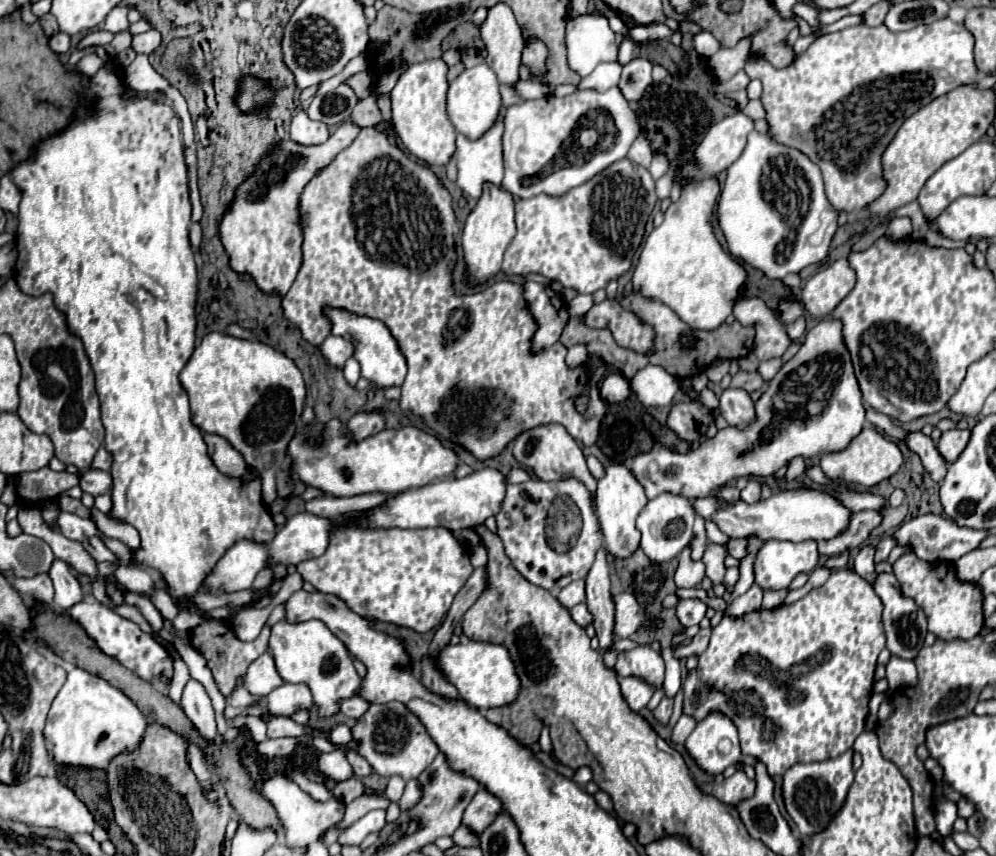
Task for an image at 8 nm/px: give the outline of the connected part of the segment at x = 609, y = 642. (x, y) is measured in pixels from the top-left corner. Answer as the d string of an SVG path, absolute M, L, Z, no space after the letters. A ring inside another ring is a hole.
M605 548L597 552L595 564L589 570L585 582L587 582L587 606L589 606L589 612L593 614L593 626L597 630L599 650L607 652L615 644L615 638L613 638L615 604L609 592L611 580L609 580L609 564L605 560Z

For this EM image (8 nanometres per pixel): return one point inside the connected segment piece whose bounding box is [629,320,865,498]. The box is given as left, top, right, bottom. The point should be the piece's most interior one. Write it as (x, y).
(822, 368)

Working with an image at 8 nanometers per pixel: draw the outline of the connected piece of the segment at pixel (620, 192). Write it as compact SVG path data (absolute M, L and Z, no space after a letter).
M623 158L599 172L587 184L573 188L563 198L553 198L547 194L539 194L529 200L517 200L515 206L515 222L517 234L505 250L503 272L507 276L527 276L541 274L547 280L557 280L565 288L575 288L579 294L593 294L599 288L605 288L609 280L619 278L631 268L631 258L641 244L645 234L645 224L653 212L657 202L655 196L655 180L649 170L633 164Z

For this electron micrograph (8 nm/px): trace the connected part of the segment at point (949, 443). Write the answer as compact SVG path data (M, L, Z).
M953 428L953 430L943 432L935 446L937 446L937 450L941 452L941 456L943 456L947 462L955 462L957 456L959 456L959 454L963 452L963 448L967 446L967 440L969 440L969 430Z

